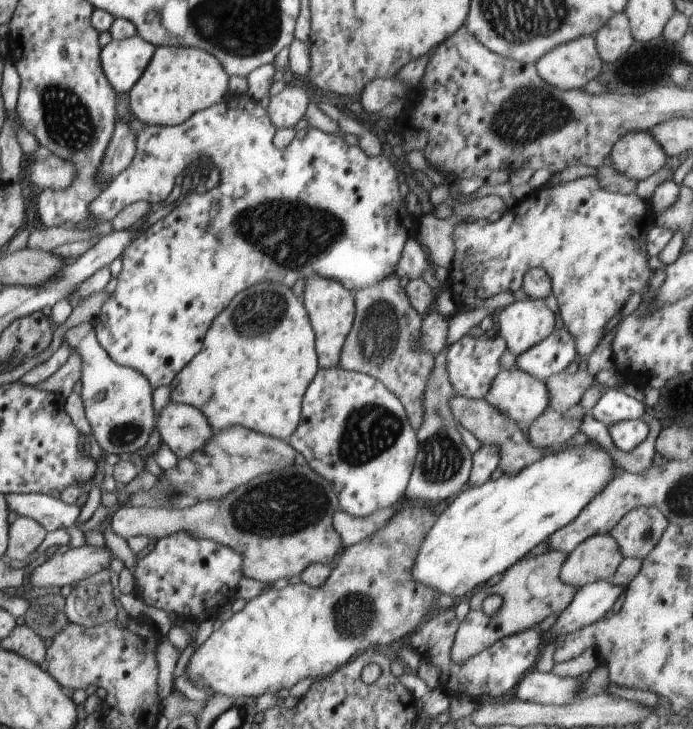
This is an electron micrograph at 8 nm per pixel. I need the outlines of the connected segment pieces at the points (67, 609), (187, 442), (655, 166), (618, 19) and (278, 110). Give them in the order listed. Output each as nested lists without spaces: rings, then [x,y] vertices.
[[[104,568],[71,590],[64,604],[64,614],[70,623],[93,627],[116,619],[118,608],[110,585],[111,573],[109,568]]]
[[[174,400],[166,402],[164,410],[160,410],[157,430],[163,443],[168,444],[177,458],[188,458],[202,450],[214,434],[206,416],[198,408]]]
[[[650,131],[622,136],[610,154],[611,167],[624,174],[624,178],[637,182],[656,174],[664,166],[666,157],[663,146],[654,140]]]
[[[625,13],[614,14],[596,34],[596,48],[604,62],[616,62],[634,44],[634,37]]]
[[[297,83],[290,84],[280,93],[270,96],[267,113],[276,128],[294,128],[304,118],[308,104],[306,89]]]

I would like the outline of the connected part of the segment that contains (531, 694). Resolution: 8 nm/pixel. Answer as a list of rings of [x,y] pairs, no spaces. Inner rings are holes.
[[[551,671],[526,672],[516,686],[515,698],[543,705],[572,703],[580,692],[580,684],[576,677],[561,677]]]

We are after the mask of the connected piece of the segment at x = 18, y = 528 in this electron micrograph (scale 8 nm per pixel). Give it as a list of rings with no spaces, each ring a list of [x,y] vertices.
[[[19,516],[10,526],[10,546],[6,556],[10,560],[26,560],[42,544],[46,533],[36,519]]]

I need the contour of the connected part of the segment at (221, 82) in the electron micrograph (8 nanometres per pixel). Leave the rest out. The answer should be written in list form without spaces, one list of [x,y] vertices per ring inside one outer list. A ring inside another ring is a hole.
[[[157,46],[140,80],[130,89],[131,114],[145,125],[176,126],[229,95],[228,74],[216,56],[196,47]]]

